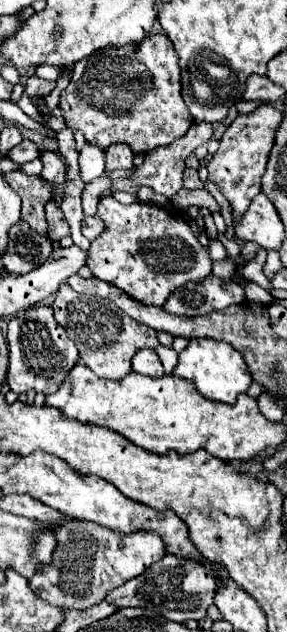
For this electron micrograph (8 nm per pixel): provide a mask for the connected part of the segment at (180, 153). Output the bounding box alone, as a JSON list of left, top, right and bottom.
[133,122,213,200]

